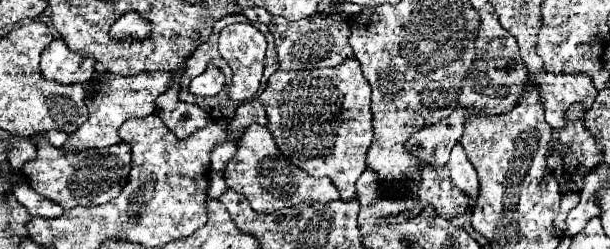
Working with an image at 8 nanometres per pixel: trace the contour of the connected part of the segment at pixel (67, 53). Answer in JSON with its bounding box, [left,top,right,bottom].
[41,39,95,85]

